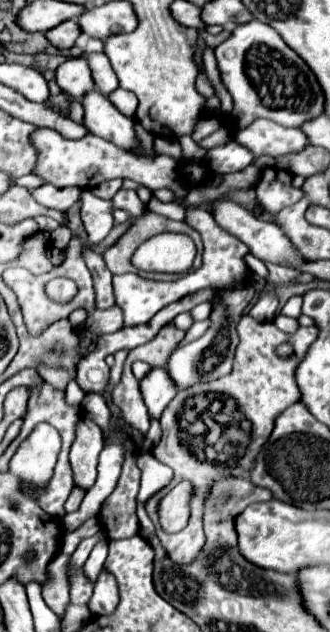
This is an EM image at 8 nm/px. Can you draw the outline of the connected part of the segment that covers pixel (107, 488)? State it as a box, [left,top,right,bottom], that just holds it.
[62,431,128,533]

